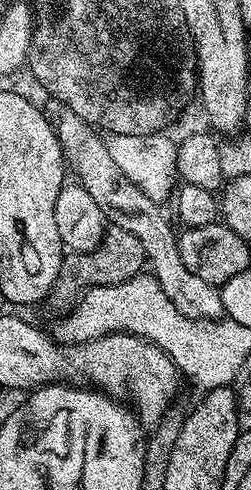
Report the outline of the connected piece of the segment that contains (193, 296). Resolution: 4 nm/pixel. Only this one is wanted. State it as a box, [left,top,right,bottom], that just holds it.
[43,99,224,321]

